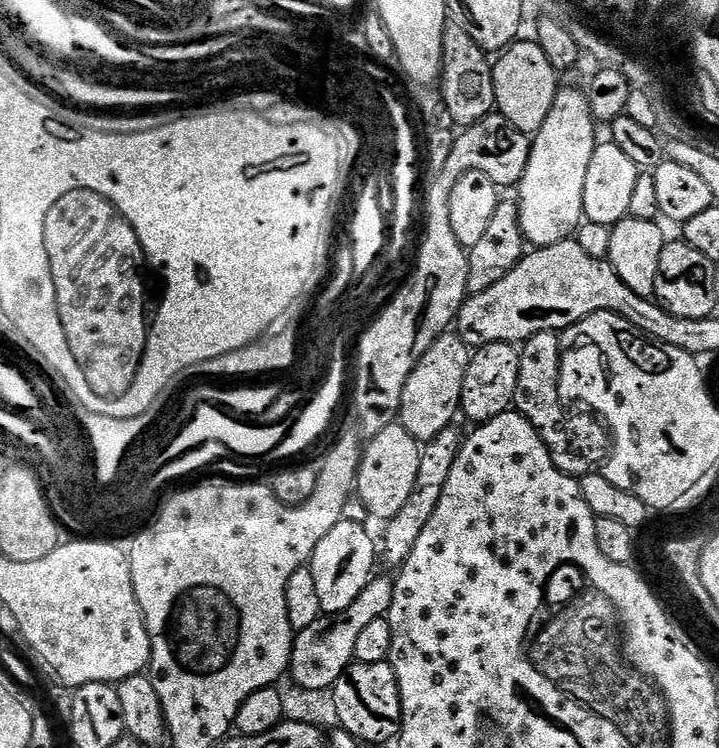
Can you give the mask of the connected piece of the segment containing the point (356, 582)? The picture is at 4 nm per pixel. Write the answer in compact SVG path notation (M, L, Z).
M345 518L318 542L314 550L310 567L314 574L314 583L318 585L318 598L322 601L322 613L337 616L344 612L366 590L366 586L374 579L372 572L378 564L378 544L372 541L372 536L360 524L355 524L351 518Z

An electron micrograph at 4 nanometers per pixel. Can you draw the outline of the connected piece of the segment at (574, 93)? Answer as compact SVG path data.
M561 87L554 98L554 106L550 106L550 114L546 114L546 122L534 134L530 158L526 162L526 174L518 185L518 203L520 206L520 225L524 231L524 239L536 248L554 246L558 242L569 239L584 220L582 206L582 189L586 186L586 169L590 166L590 158L594 158L594 150L598 143L596 137L598 121L592 117L587 95L576 88Z

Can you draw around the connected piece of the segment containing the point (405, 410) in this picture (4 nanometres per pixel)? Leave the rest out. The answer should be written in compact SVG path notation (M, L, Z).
M455 331L443 332L430 346L430 350L426 350L426 354L422 354L422 358L418 362L418 366L414 366L410 378L406 378L406 386L402 386L402 402L400 403L398 422L406 430L406 434L410 434L421 445L438 438L438 434L442 434L442 430L453 427L455 420L452 419L460 412L462 381L466 378L466 366L470 366L472 354L473 349L469 348L466 341L457 336Z

